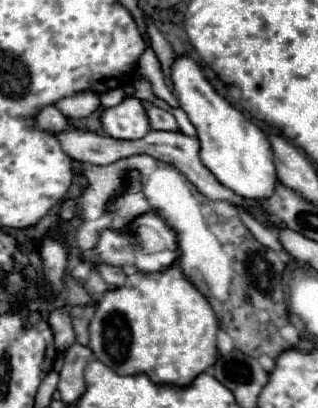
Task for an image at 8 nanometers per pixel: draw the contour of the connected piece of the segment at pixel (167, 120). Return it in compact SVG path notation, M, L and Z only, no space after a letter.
M142 101L142 105L144 105L144 111L146 111L148 119L150 119L150 127L152 127L152 129L180 131L176 119L172 117L172 113L168 113L168 111L164 111L164 109L156 107L154 103L148 103L148 101Z

